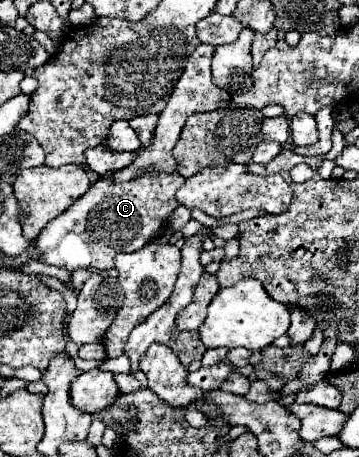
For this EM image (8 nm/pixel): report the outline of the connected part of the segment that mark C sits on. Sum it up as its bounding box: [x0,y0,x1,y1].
[35,171,185,271]

